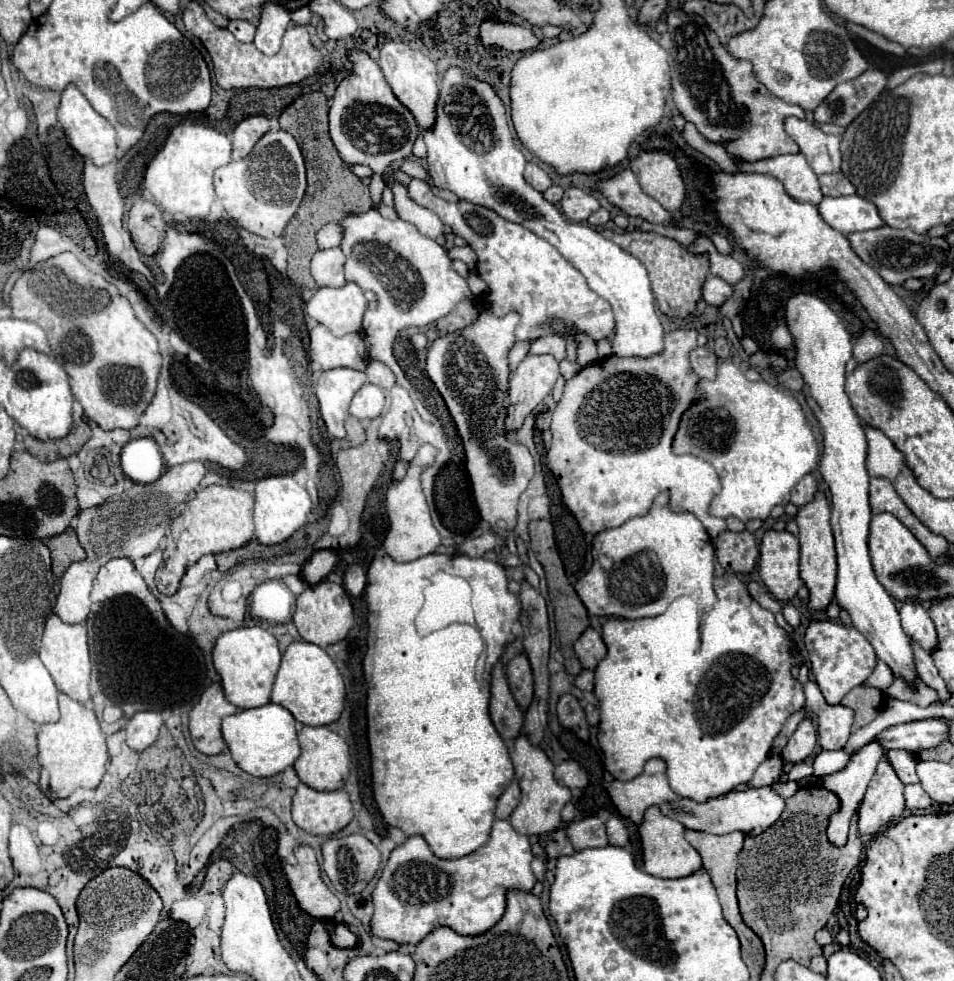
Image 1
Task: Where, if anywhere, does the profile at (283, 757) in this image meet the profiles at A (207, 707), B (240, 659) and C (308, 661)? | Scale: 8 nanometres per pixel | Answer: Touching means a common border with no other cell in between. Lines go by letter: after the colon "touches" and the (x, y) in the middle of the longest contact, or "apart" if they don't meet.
A: touches (221, 728)
B: touches (257, 707)
C: touches (286, 709)

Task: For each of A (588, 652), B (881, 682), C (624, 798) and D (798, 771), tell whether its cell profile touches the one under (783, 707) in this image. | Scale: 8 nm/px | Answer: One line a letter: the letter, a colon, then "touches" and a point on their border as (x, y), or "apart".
A: touches (606, 650)
B: apart
C: touches (669, 783)
D: apart

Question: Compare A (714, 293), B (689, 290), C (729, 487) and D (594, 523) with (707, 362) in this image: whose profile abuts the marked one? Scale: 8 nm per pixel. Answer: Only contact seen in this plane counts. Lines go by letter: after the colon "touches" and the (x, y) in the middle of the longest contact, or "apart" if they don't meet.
A: apart
B: apart
C: touches (716, 374)
D: touches (691, 365)

